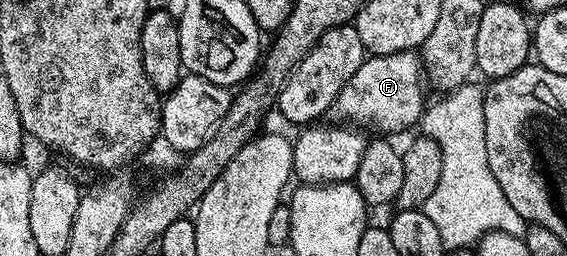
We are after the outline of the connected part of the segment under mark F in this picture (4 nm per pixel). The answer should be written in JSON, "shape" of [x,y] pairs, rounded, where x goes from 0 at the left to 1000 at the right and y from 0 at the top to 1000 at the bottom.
{"shape":[[[711,199],[709,207],[688,207],[686,215],[649,215],[638,254],[631,254],[631,285],[624,285],[624,301],[617,301],[617,316],[610,316],[610,332],[603,332],[603,363],[596,363],[596,379],[586,402],[586,430],[582,438],[584,461],[600,488],[626,488],[630,500],[644,504],[651,496],[653,508],[663,512],[656,520],[684,520],[677,512],[713,512],[718,496],[730,500],[743,477],[743,449],[746,449],[751,422],[751,391],[748,395],[748,340],[751,344],[751,297],[748,289],[746,242],[734,199]]]}

